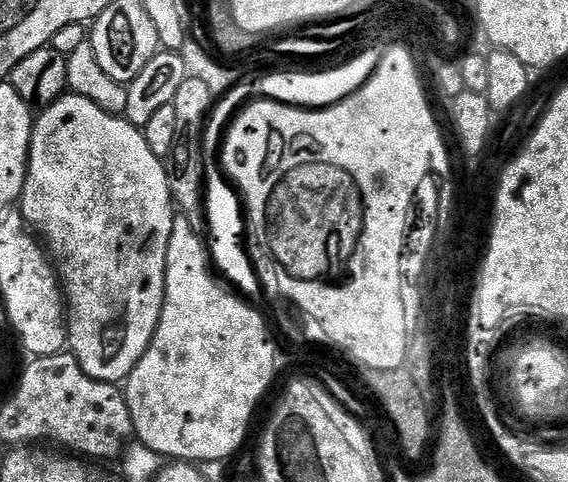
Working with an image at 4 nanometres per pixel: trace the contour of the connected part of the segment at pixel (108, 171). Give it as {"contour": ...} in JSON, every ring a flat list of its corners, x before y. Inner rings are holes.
{"contour":[[69,93,58,99,55,104,40,110,39,116,33,122,33,138,29,144,29,170,21,192,19,212,25,218,25,224,39,234,40,240,47,246,48,256,55,262,55,269,63,286,63,297,67,302,68,348,83,367,83,371,91,375,91,379,114,383,124,382,130,371,139,363,141,356,149,349,165,302,167,247,171,243,171,227,175,216,166,162,157,157,155,151,151,151,144,132,138,126,126,121,124,116,103,111,103,107,91,103,91,99,80,97,78,93]]}

